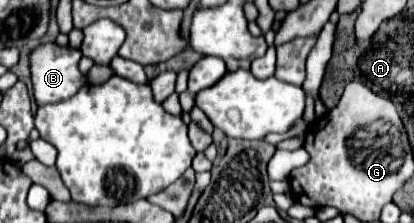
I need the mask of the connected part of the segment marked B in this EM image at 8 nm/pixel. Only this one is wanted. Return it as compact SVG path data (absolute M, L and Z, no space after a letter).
M45 43L35 47L29 53L29 69L31 69L31 81L33 81L33 99L37 105L47 105L47 103L59 103L69 97L73 97L85 83L87 77L79 71L77 63L81 59L79 49L71 47L61 47L57 43Z

